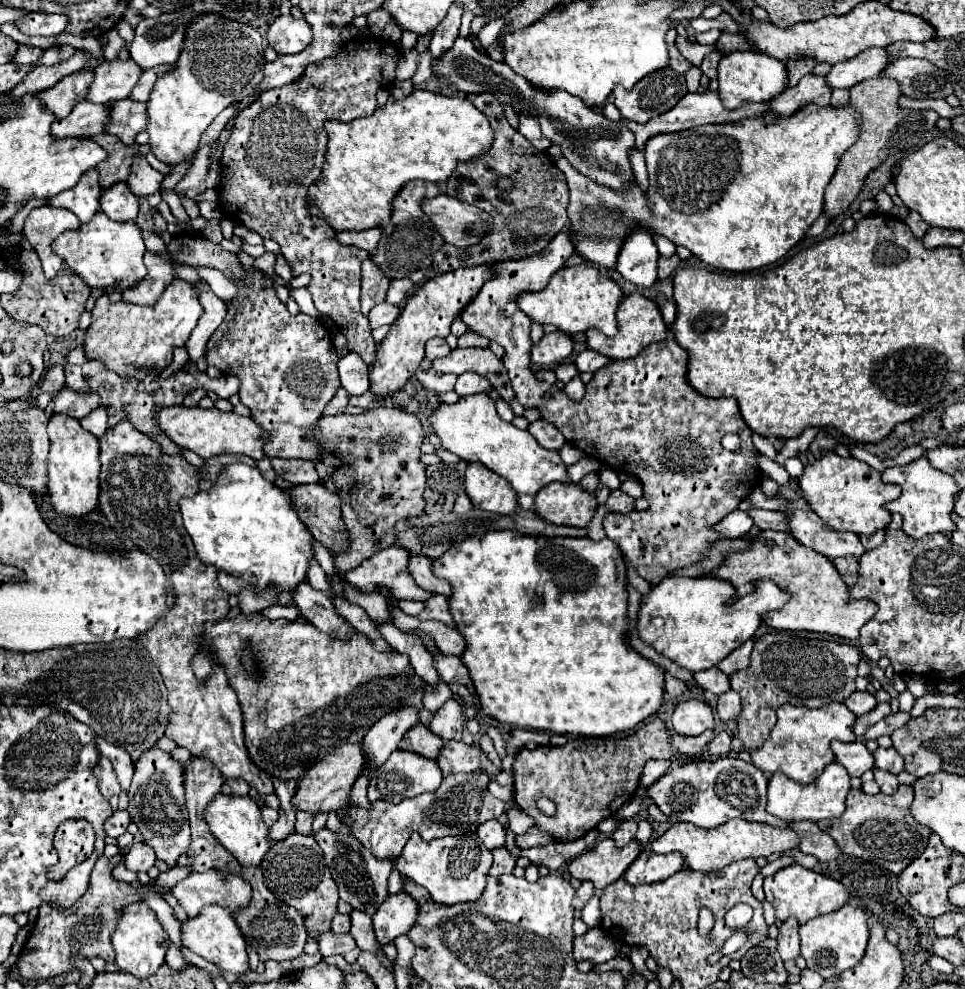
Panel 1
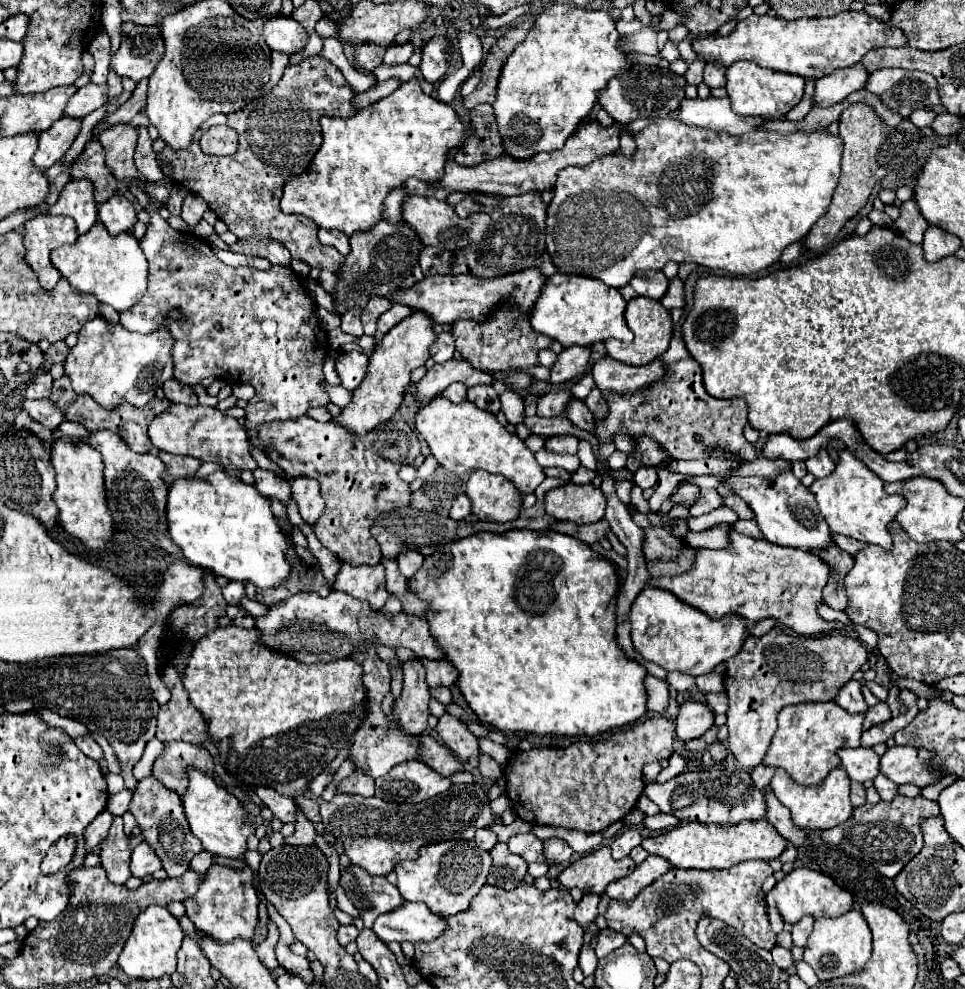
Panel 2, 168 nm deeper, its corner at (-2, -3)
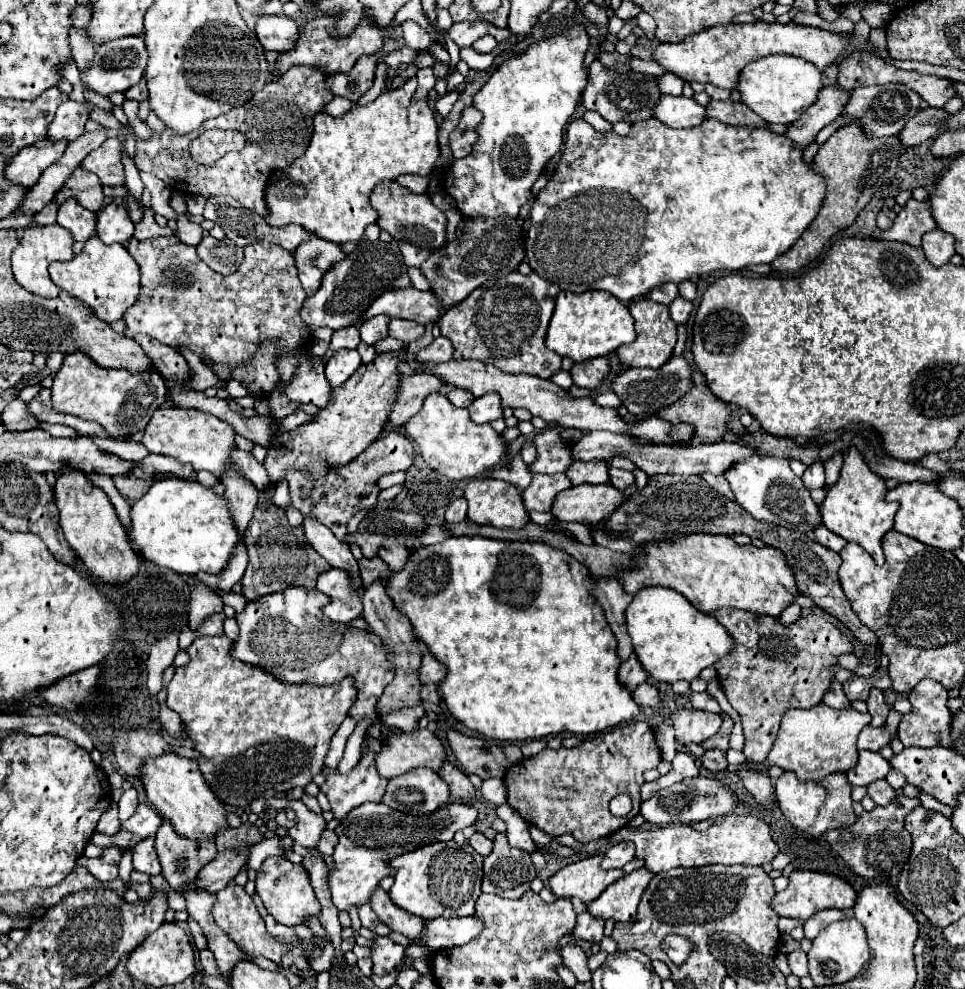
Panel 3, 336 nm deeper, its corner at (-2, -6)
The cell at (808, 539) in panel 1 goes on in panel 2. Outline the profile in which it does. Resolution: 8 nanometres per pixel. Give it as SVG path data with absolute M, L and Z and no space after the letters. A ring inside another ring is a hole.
M792 470L780 472L774 480L748 476L748 478L732 478L732 480L718 481L712 476L695 476L685 480L705 489L716 489L720 484L728 484L734 488L734 492L752 508L754 518L764 532L766 540L780 544L780 546L792 546L800 550L816 550L826 548L832 544L828 524L824 522L820 510L816 508L814 494L802 486L802 482L792 474Z

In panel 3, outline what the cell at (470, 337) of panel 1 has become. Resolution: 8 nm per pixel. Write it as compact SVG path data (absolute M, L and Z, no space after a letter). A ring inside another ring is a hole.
M514 271L508 277L484 283L462 303L448 309L438 319L438 327L464 359L482 361L506 373L526 373L550 379L552 373L560 369L562 361L558 353L552 353L552 349L544 345L548 321L552 317L554 299L558 293L558 285L536 273L522 275Z

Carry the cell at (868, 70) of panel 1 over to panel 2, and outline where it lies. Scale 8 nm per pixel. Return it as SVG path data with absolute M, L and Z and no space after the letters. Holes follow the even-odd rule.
M862 64L848 66L844 70L836 70L836 74L828 74L824 78L816 80L816 90L814 90L814 104L828 108L838 102L842 102L846 96L852 92L864 88L868 78L868 72Z

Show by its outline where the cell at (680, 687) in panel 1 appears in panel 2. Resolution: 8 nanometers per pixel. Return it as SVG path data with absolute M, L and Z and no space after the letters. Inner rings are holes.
M646 676L644 680L646 680L644 686L648 694L648 702L646 702L648 710L656 714L664 714L668 710L668 684L654 676Z

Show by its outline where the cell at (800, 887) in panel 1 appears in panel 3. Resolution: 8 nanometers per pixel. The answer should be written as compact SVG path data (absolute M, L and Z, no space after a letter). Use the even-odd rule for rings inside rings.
M792 871L788 887L774 895L772 909L780 917L806 921L808 917L812 917L816 911L822 911L822 909L850 911L854 907L854 901L856 901L854 889L846 881L842 881L834 875L826 875L826 873L818 873L818 871Z

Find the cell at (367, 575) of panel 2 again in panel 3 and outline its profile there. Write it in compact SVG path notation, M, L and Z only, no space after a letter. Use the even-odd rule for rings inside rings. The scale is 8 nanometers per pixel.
M330 569L318 577L316 589L330 597L330 603L324 607L324 615L338 623L350 623L362 617L362 597L364 591L350 587L352 577L344 569Z

